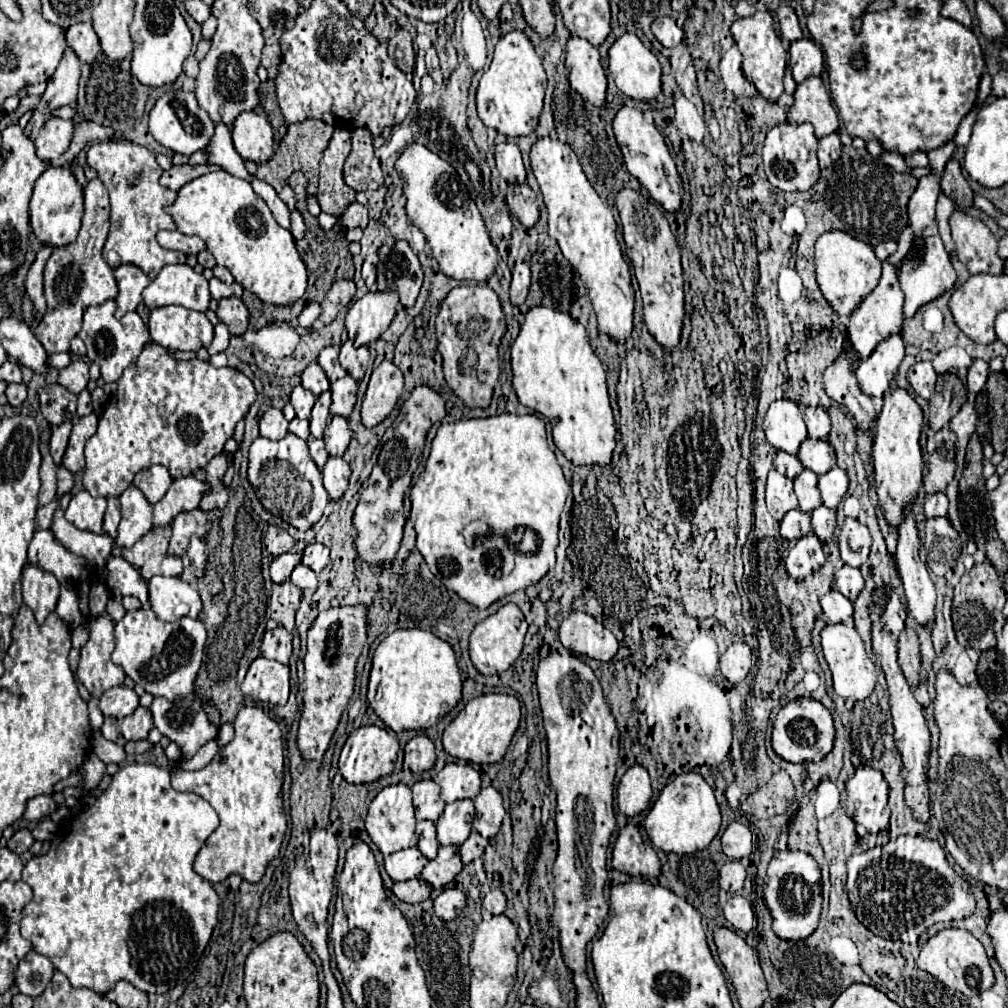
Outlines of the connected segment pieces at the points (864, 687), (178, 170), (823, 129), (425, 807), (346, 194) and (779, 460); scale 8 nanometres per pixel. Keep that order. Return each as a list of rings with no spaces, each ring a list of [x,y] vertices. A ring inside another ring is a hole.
[[[842,622],[842,624],[828,624],[820,632],[820,642],[824,650],[824,658],[830,666],[832,680],[834,680],[834,692],[842,698],[852,698],[852,700],[864,700],[872,694],[876,680],[878,680],[878,670],[872,658],[864,650],[864,642],[852,622]]]
[[[206,162],[206,164],[196,164],[196,166],[192,166],[192,164],[172,166],[170,170],[166,170],[166,172],[162,174],[160,180],[162,180],[162,186],[166,186],[166,188],[170,188],[170,190],[180,190],[186,182],[190,182],[190,180],[202,176],[202,174],[216,172],[216,170],[220,170],[220,166],[210,164],[210,162]]]
[[[806,78],[796,88],[796,100],[788,118],[796,124],[810,122],[816,130],[816,138],[822,138],[838,130],[838,114],[832,106],[832,98],[826,92],[822,78]]]
[[[420,780],[412,786],[414,792],[414,808],[416,808],[416,818],[418,820],[432,820],[436,822],[438,816],[442,814],[444,802],[440,798],[440,788],[434,780]]]
[[[336,128],[324,156],[320,160],[320,188],[318,204],[322,212],[332,216],[342,216],[348,204],[354,202],[356,192],[342,180],[342,166],[350,154],[350,132],[346,128]]]
[[[778,450],[778,452],[776,452],[776,458],[774,458],[774,468],[776,468],[778,472],[782,472],[784,476],[788,476],[790,480],[792,480],[792,478],[796,478],[796,476],[804,470],[804,466],[800,464],[798,456],[788,454],[788,452],[782,452],[782,450]]]

